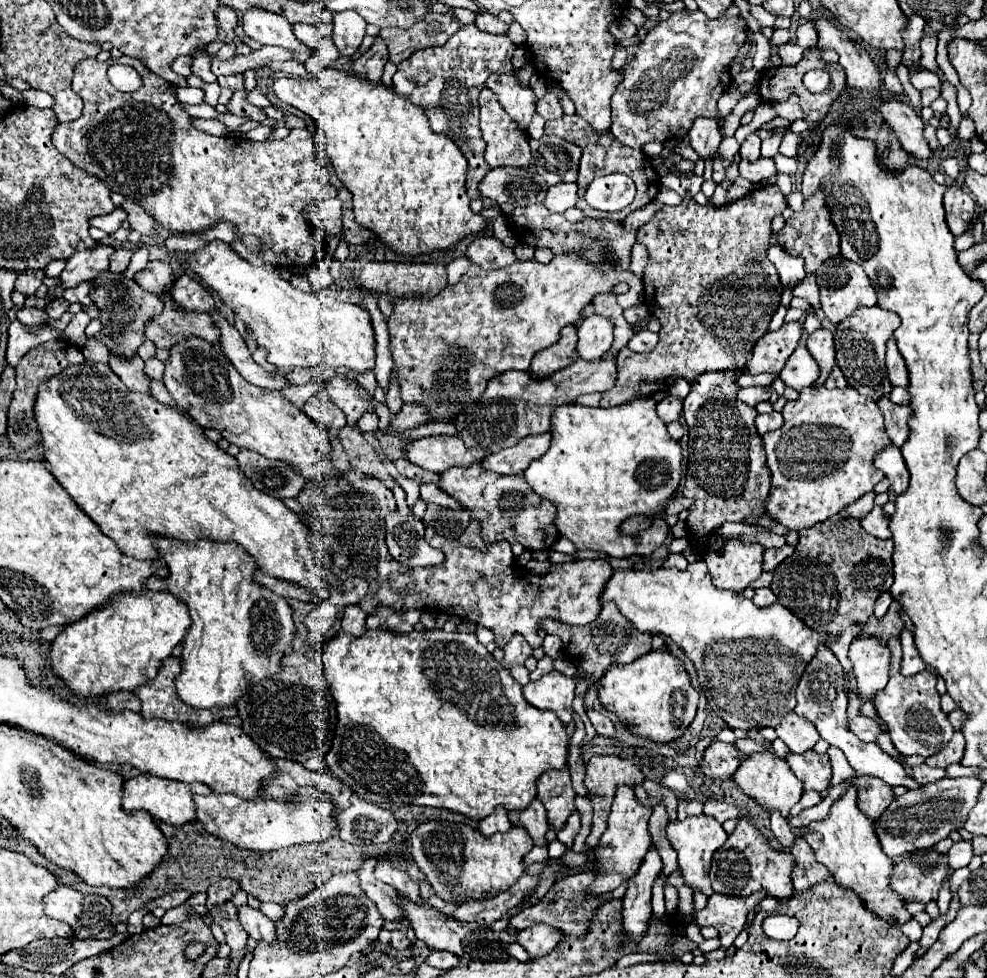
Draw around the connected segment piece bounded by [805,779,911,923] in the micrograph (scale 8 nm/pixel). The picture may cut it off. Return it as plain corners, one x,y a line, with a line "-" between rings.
845,779
847,783
845,793
831,805
829,815
821,821
813,821
807,827
807,843
813,847
815,859
823,863
841,885
847,885
853,889
865,903
867,909
871,909
877,917
891,923
891,919
897,919
899,923
905,923
911,919
909,911
905,909
903,899
889,889
889,875
893,869
893,861
883,853
873,821
857,807
857,789
853,779

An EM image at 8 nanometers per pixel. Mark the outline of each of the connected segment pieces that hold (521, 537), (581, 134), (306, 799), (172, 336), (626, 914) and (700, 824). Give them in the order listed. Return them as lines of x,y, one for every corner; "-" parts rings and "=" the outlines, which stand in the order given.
475,463
467,469
447,469
447,473
441,473
439,477
439,487
467,507
471,511
471,519
481,523
483,541
507,539
511,543
521,543
529,551
551,549
551,545
557,541
557,529
553,523
555,507
525,483
523,473
499,475
485,471
479,463
=
565,115
561,119
555,119
555,121
547,121
545,123
545,133
547,135
557,135
577,147
581,147
583,151
583,157
581,157
581,163
579,163
579,177
577,177
577,187
579,187
579,201
577,201
577,207
581,211
585,211
587,215
593,217
593,209
585,203
583,199
583,191
587,189
587,185
599,177
599,175
607,175
607,173
625,173
629,175
635,185
637,185
637,197
635,197
635,209
639,207
645,207
647,203
651,203
657,193
659,193
659,175
655,171
655,167
651,165
651,159
639,151
639,149
631,149
631,147
625,147
621,145
619,141
615,141
615,137
611,137
611,133
605,133
605,135
599,135
593,131
593,127
581,117
581,115
=
311,787
295,791
291,803
277,801
265,793
263,797
257,797
257,801
243,801
231,793
211,793
195,795
195,807
197,819
209,833
251,851
275,851
301,843
321,843
339,831
335,803
327,793
319,793
=
163,293
163,313
155,317
155,321
147,321
145,335
157,347
171,347
175,341
181,341
189,335
203,337
205,341
217,345
219,329
213,325
207,313
183,313
179,305
175,305
171,293
=
655,849
647,851
639,873
631,877
629,887
623,897
623,929
631,941
639,941
647,931
647,921
651,917
651,887
663,869
663,861
=
697,815
697,817
687,817
683,821
675,819
669,821
667,825
667,839
669,843
677,849
677,859
679,859
679,869
685,877
685,883
689,887
695,887
699,891
703,891
705,895
713,895
711,889
711,881
709,881
709,865
711,865
711,857
713,853
727,841
727,833
721,827
721,823
717,823
717,819
709,817
709,815

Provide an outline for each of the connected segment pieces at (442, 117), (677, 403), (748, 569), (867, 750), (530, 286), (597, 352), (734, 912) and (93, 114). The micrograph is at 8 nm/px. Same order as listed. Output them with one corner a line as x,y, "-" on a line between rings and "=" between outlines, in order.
475,23
463,25
449,41
441,47
419,49
409,59
397,65
397,73
393,75
393,85
397,93
407,95
415,105
421,105
431,121
431,129
437,133
447,133
463,151
469,161
467,169
467,195
469,199
481,199
477,189
483,175
491,169
483,157
485,141
479,129
479,103
477,95
485,85
491,73
509,73
513,71
511,55
515,53
515,45
509,37
493,35
481,31
=
667,395
663,401
657,403
657,415
659,415
665,423
671,423
671,421
677,421
677,419
679,419
681,407
683,407
683,399
681,399
681,397
=
731,539
725,541
725,553
707,553
705,563
713,577
717,589
733,589
741,593
753,579
761,575
763,547
761,545
741,545
=
819,647
819,653
813,657
813,661
807,665
799,685
797,685
797,707
795,713
807,721
811,721
821,739
825,739
829,745
839,747
849,765
855,769
857,775
873,775
883,779
889,785
903,785
905,789
919,789
919,781
915,781
913,777
907,777
903,765
899,761
895,761
891,755
883,753
883,749
879,749
879,745
875,743
865,743
859,737
855,737
851,733
851,729
847,729
847,695
843,691
843,669
839,659
831,653
831,649
827,647
=
577,249
571,253
561,253
543,265
535,259
515,261
507,269
495,269
491,273
471,265
457,285
447,285
433,299
405,299
395,301
393,315
389,317
391,353
397,367
397,381
401,385
403,403
419,403
431,409
435,421
449,423
449,419
463,409
455,403
475,403
485,385
497,373
507,369
527,371
531,359
537,351
551,347
559,341
559,333
565,325
575,323
581,317
585,305
593,301
595,295
611,291
617,283
629,285
629,305
637,305
643,293
641,275
621,269
619,263
591,263
585,251
=
593,313
591,317
585,317
581,321
579,329
579,341
577,341
577,353
581,359
597,361
613,343
613,325
605,317
599,317
=
751,893
747,897
723,895
723,905
725,905
723,913
717,913
715,909
707,907
707,925
713,925
719,929
721,945
725,949
731,947
731,943
735,941
735,937
743,929
749,911
753,911
755,905
759,905
761,899
765,899
765,895
767,893
=
123,55
117,63
131,65
143,77
143,87
133,93
117,91
107,79
107,67
113,61
99,63
83,59
75,65
73,91
81,95
85,107
83,115
71,123
59,123
53,133
53,145
79,169
99,177
115,193
125,195
129,201
149,211
155,221
171,233
203,231
221,219
239,227
239,235
255,235
261,239
261,253
249,253
243,241
235,241
233,249
251,263
271,263
279,267
307,267
323,253
323,245
311,237
311,229
303,219
303,209
313,201
329,181
323,157
317,153
313,137
307,129
291,129
285,139
250,141
241,137
215,137
193,127
191,115
181,107
175,87
169,81
149,73
139,61

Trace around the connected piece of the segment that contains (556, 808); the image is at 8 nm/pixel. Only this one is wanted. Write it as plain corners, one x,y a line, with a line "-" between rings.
549,769
541,773
537,781
537,797
543,801
549,817
549,825
553,829
561,829
567,817
575,811
577,793
571,787
571,775
567,769

